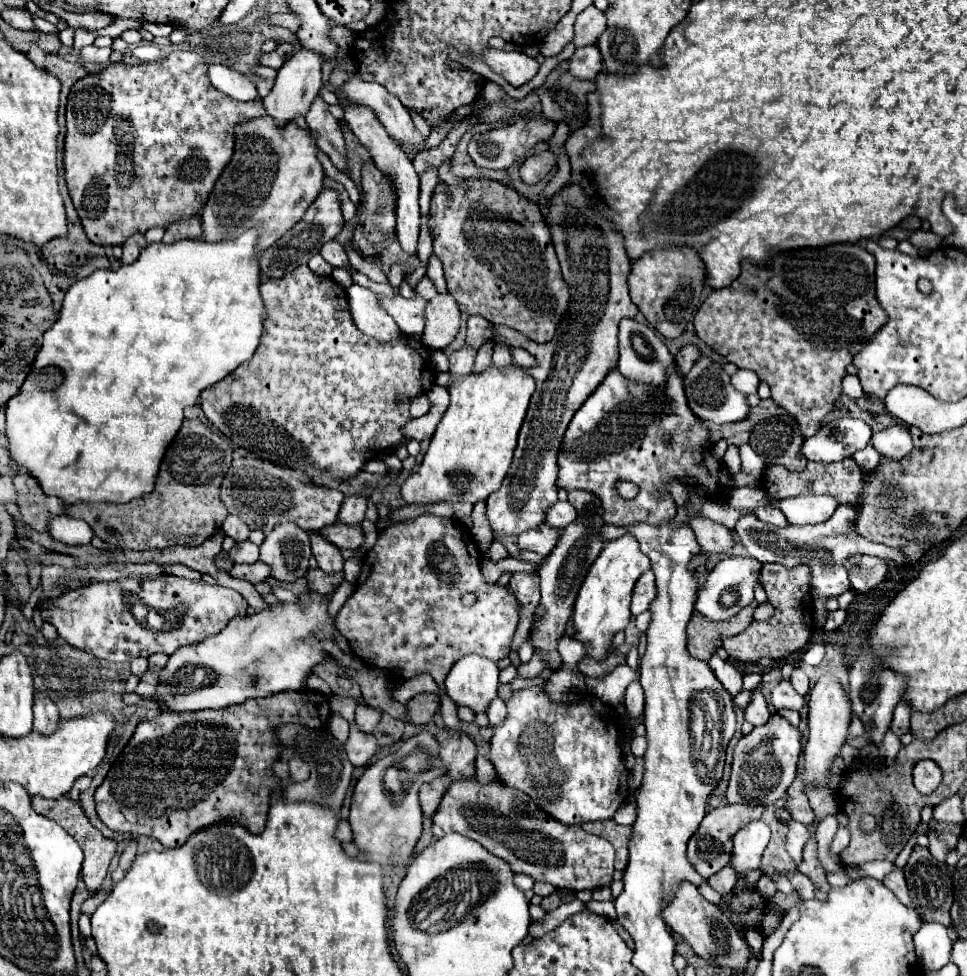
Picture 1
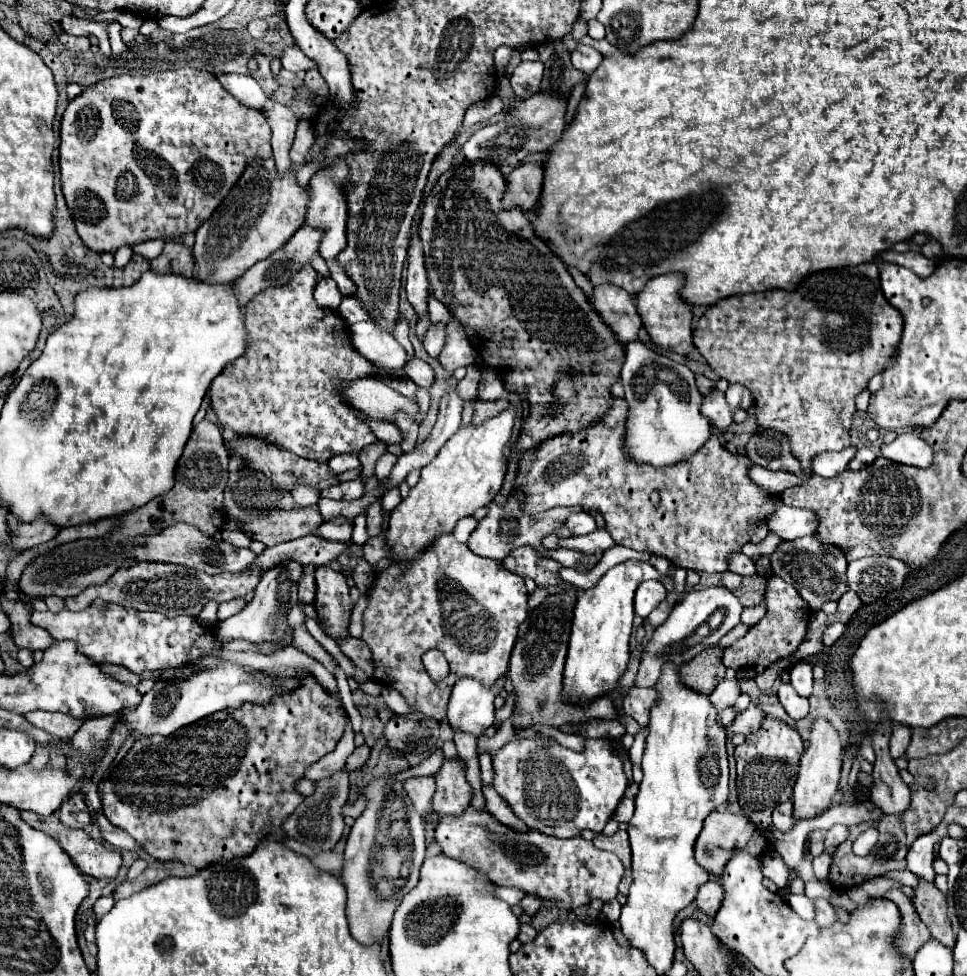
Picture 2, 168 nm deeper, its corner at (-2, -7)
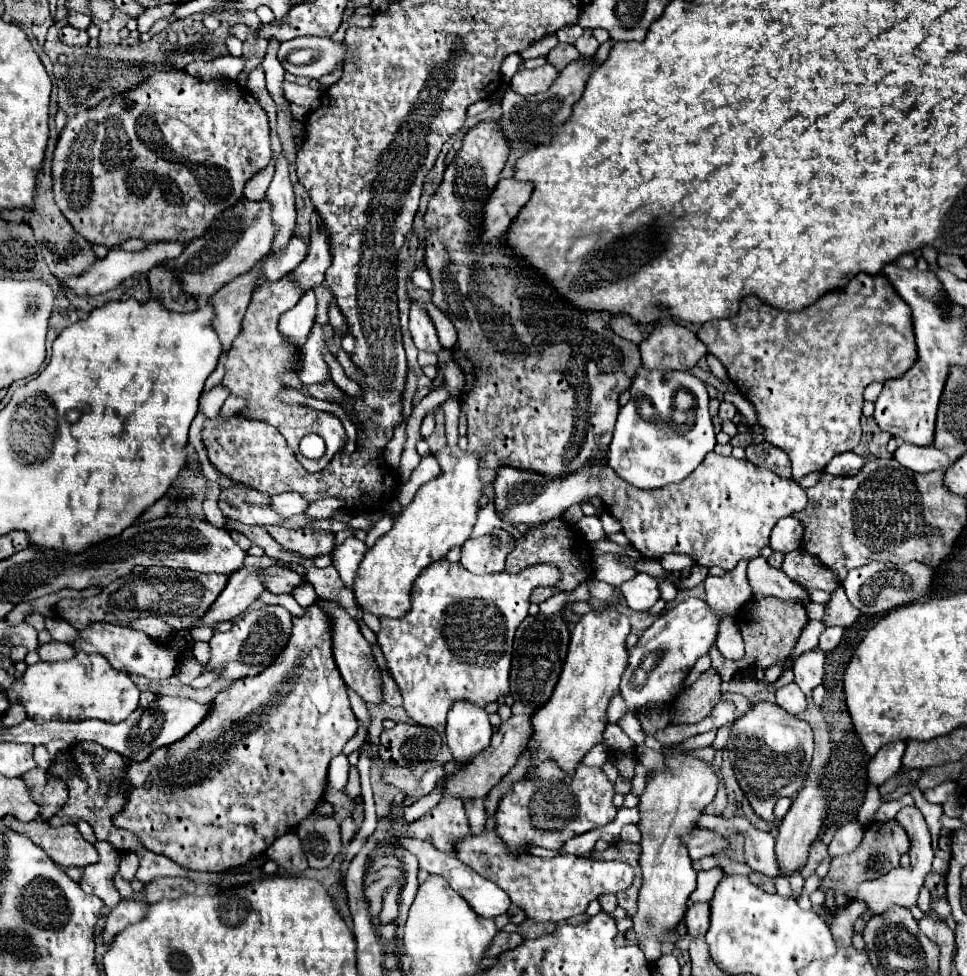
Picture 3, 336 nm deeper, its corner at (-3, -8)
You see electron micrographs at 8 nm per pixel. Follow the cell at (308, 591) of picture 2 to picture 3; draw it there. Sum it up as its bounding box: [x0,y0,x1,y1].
[259,566,305,594]

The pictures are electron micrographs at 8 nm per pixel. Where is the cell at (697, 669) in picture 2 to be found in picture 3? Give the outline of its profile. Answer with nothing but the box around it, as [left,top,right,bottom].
[671,668,721,724]

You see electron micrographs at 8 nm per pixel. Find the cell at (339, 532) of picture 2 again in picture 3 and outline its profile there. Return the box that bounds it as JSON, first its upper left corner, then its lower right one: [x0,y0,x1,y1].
[265,526,335,560]

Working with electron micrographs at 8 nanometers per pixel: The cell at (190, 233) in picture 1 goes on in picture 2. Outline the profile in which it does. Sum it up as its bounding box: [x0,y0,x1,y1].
[150,241,194,277]

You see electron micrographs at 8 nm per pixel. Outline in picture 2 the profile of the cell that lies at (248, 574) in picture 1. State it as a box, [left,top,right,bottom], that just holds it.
[66,561,260,615]

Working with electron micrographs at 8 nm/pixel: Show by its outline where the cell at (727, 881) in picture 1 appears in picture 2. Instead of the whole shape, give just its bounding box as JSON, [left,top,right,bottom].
[696,881,724,915]

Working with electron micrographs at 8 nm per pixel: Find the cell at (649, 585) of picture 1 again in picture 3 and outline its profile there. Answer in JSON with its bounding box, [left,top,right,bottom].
[621,574,659,610]

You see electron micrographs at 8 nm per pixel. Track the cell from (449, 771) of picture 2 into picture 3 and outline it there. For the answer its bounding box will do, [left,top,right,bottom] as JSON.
[407,796,469,854]

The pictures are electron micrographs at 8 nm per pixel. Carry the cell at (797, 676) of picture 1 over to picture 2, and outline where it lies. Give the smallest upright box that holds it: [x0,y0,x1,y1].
[790,661,812,697]

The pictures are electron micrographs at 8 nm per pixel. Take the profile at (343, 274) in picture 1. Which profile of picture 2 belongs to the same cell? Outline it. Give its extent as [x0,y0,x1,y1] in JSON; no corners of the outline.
[314,277,344,309]

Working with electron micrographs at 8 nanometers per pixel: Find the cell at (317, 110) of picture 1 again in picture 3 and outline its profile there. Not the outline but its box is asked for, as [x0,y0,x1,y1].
[289,212,331,292]

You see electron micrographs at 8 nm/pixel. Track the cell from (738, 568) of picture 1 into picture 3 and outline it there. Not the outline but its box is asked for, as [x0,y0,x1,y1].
[621,598,721,714]

